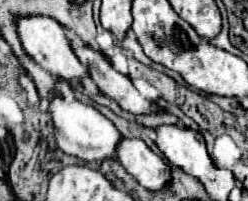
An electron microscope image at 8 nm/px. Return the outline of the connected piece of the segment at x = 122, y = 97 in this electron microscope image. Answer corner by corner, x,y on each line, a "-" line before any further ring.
71,39
71,47
79,61
89,67
93,81
103,91
103,95
117,101
117,105
133,115
149,115
153,113
153,103
139,95
133,87
131,79
113,69
113,65
97,51
87,47
81,39

